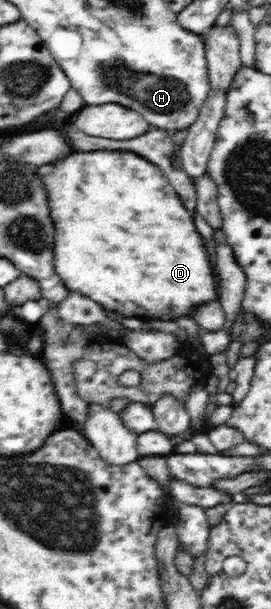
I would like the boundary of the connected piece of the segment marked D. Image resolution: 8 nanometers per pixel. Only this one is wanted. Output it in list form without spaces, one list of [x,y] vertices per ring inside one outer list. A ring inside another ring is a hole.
[[[95,150],[95,152],[73,152],[65,158],[55,160],[51,166],[49,174],[41,174],[41,180],[45,184],[47,196],[49,196],[49,212],[55,224],[55,248],[53,248],[53,267],[55,274],[63,282],[63,286],[79,292],[83,296],[89,296],[91,300],[100,304],[107,311],[117,312],[123,317],[137,318],[159,318],[159,320],[175,321],[177,316],[190,316],[191,308],[203,302],[211,302],[217,300],[215,289],[215,276],[211,272],[211,264],[209,264],[209,256],[205,252],[205,244],[199,236],[191,214],[187,209],[183,208],[180,196],[175,191],[175,187],[169,183],[169,179],[161,174],[161,169],[145,157],[131,154],[131,152],[121,152],[121,150]]]

